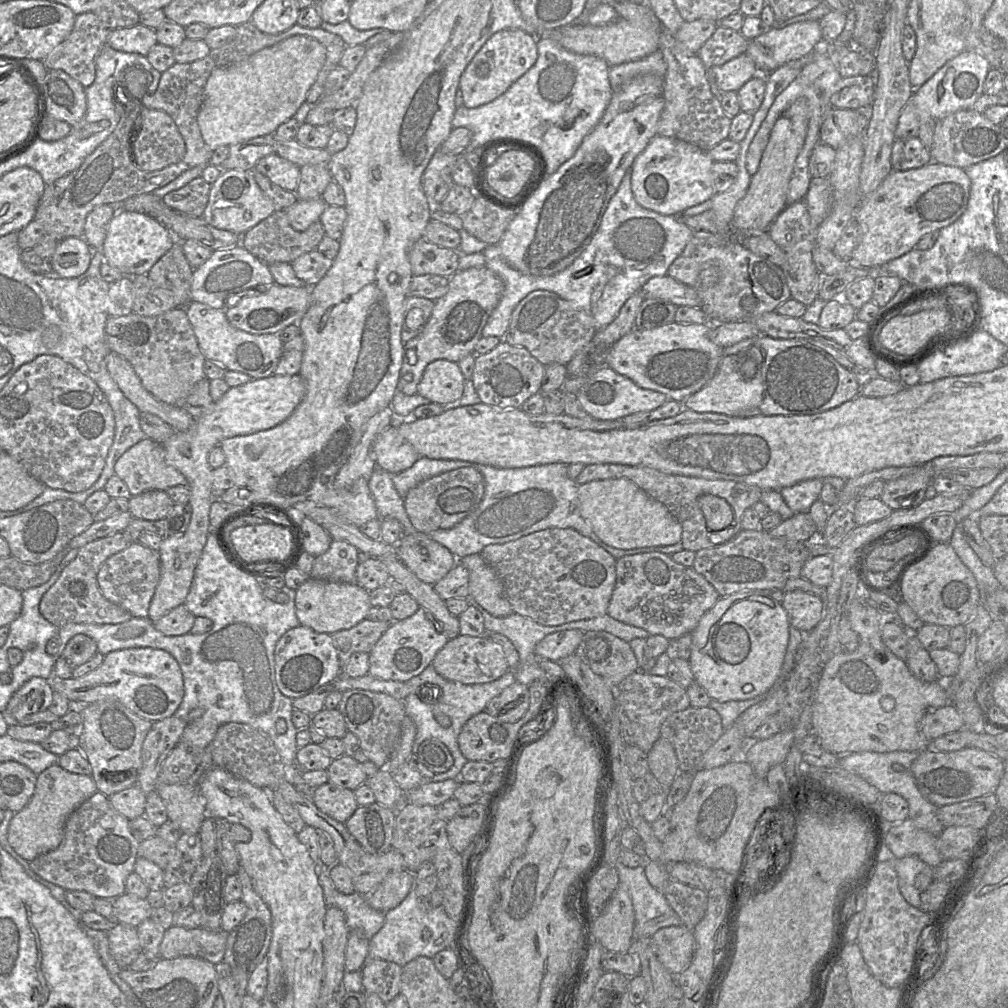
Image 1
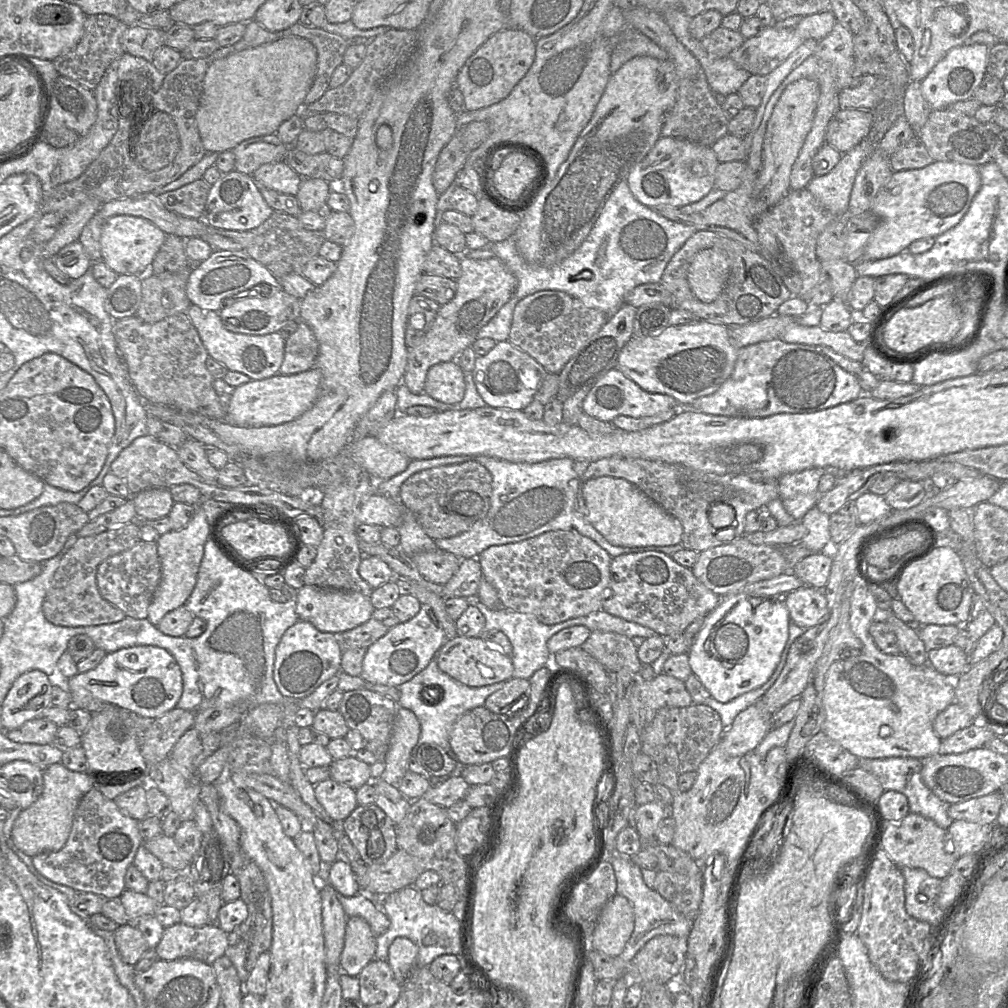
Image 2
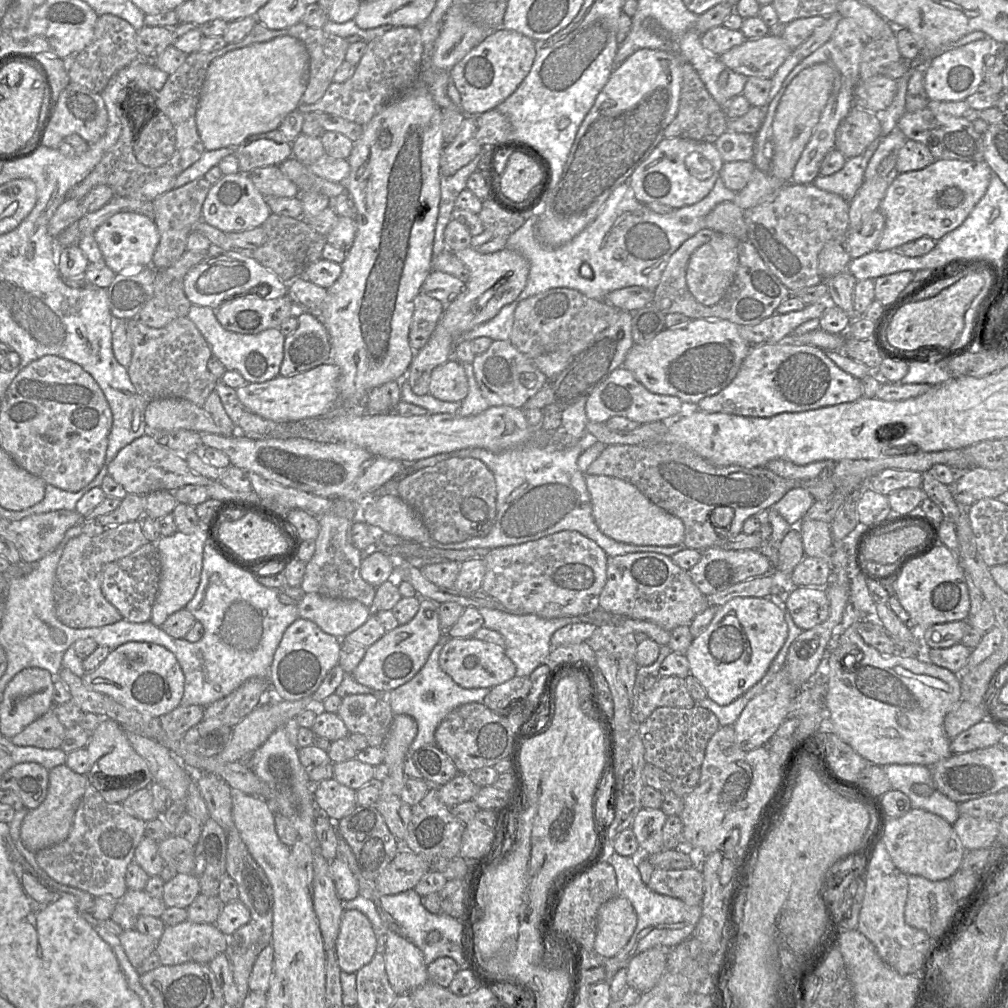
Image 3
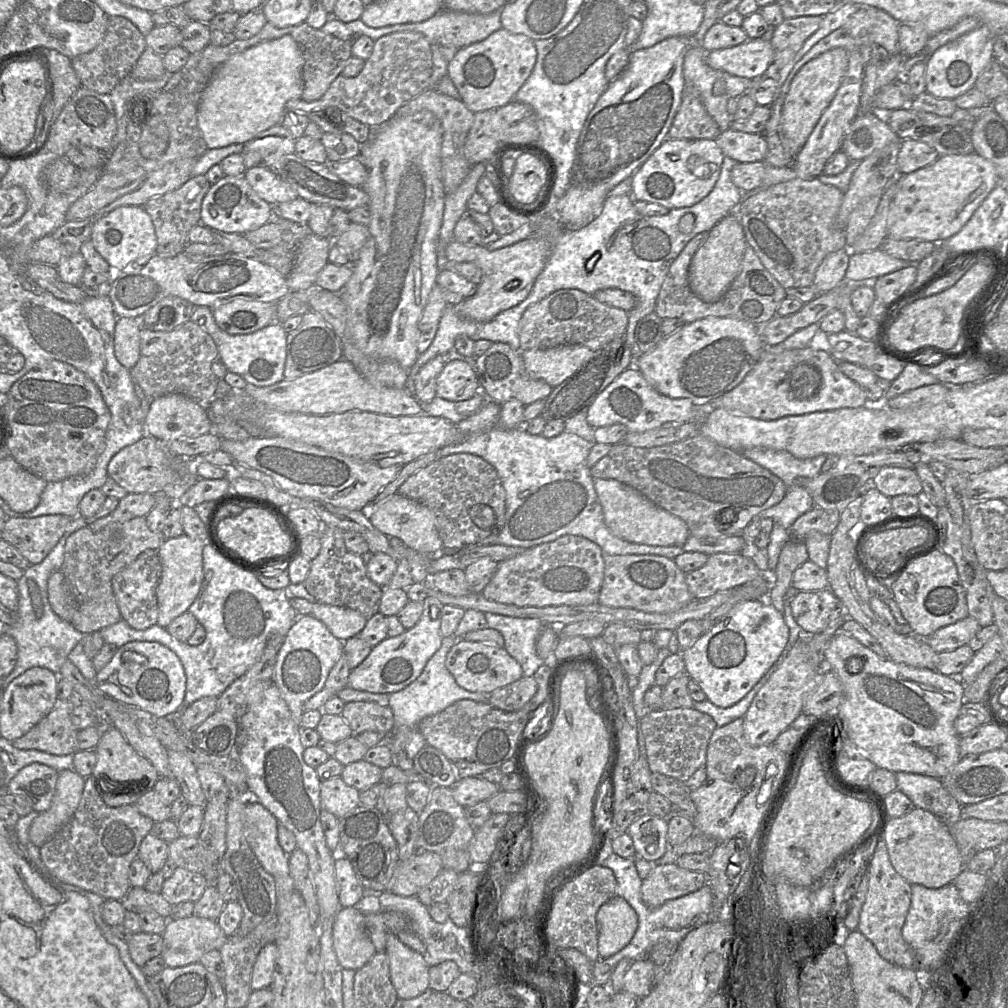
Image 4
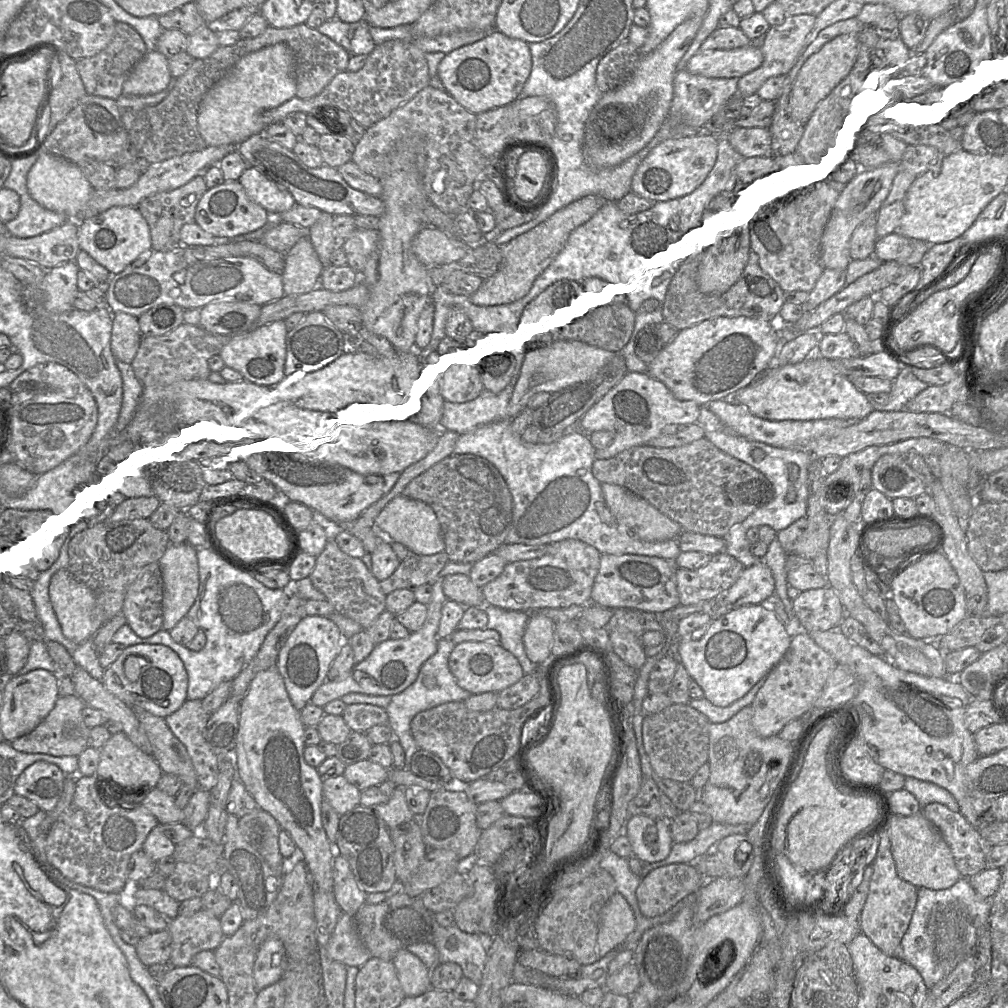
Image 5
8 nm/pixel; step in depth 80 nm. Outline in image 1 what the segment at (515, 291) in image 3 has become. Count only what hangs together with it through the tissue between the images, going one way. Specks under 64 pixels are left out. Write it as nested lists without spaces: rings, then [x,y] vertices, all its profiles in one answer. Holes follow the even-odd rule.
[[[486,266],[456,271],[449,279],[448,292],[434,302],[434,308],[421,332],[404,343],[404,356],[397,390],[406,395],[417,394],[425,367],[438,359],[458,363],[474,353],[482,330],[498,305],[504,290],[502,279]]]

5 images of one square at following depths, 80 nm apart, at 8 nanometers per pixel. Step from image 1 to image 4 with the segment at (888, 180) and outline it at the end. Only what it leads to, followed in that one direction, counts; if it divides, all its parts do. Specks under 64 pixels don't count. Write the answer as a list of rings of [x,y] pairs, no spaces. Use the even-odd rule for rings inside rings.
[[[972,152],[939,156],[932,164],[896,177],[896,194],[888,214],[887,238],[919,239],[936,245],[958,233],[997,185],[995,166]]]

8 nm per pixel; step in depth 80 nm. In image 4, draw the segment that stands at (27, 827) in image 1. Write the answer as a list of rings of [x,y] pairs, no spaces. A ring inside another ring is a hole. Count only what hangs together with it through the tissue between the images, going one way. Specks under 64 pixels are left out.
[[[74,769],[58,773],[51,806],[31,823],[29,838],[34,845],[43,846],[72,818],[82,796],[84,781]]]

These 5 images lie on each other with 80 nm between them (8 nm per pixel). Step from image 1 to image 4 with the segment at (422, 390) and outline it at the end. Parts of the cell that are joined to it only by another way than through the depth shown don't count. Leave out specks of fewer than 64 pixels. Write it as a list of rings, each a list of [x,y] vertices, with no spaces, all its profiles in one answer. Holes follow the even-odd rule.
[[[462,360],[446,361],[436,378],[436,396],[445,400],[465,401],[480,391],[476,370]]]

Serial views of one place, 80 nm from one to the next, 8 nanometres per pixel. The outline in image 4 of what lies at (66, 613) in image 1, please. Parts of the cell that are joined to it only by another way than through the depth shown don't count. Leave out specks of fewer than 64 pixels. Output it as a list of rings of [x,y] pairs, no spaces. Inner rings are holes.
[[[136,517],[124,522],[114,522],[98,532],[93,532],[88,526],[85,526],[72,533],[66,540],[64,559],[60,568],[74,599],[72,626],[77,631],[89,634],[120,621],[122,617],[112,589],[113,576],[132,563],[145,550],[158,550],[164,540],[162,533],[155,533],[150,530],[145,517]]]

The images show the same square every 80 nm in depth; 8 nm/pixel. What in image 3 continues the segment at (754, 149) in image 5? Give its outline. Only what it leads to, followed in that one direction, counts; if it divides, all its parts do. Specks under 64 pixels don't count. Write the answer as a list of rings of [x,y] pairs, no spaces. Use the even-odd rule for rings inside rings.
[[[726,130],[715,142],[724,163],[752,161],[755,149],[755,136]]]

